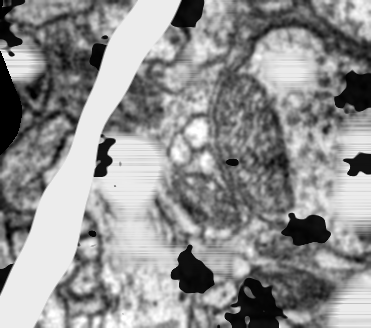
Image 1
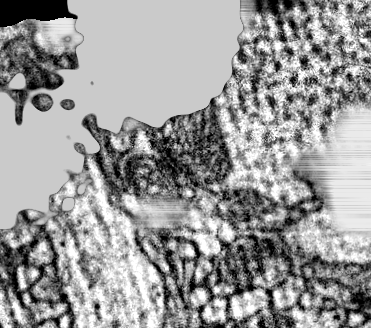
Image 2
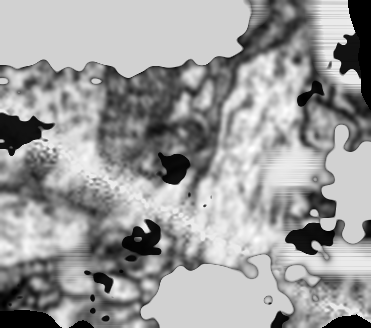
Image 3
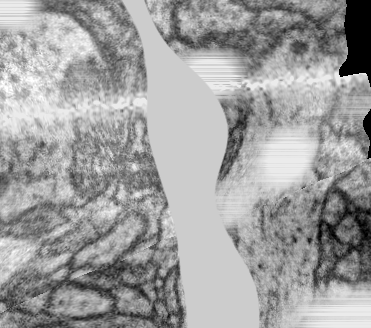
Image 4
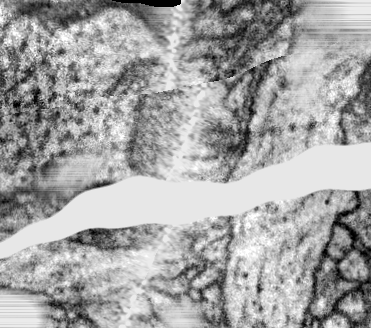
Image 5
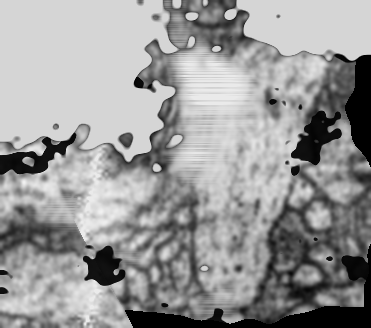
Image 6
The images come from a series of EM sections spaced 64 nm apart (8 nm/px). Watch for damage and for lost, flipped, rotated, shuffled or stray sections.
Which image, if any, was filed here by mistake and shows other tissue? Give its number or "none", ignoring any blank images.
none

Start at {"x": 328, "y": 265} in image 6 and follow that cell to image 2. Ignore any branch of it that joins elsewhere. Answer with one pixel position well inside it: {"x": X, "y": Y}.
{"x": 43, "y": 310}

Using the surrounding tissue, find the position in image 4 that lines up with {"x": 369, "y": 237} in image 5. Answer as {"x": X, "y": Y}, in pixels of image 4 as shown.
{"x": 365, "y": 199}

